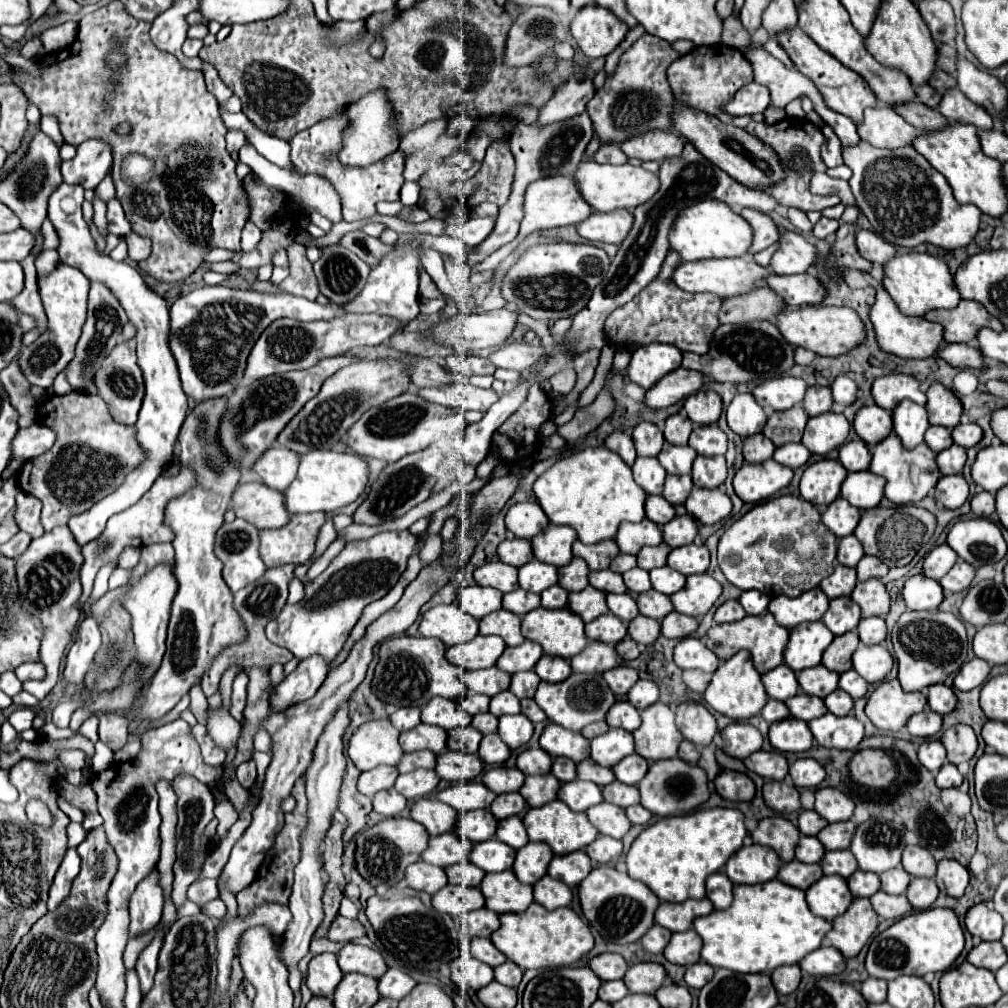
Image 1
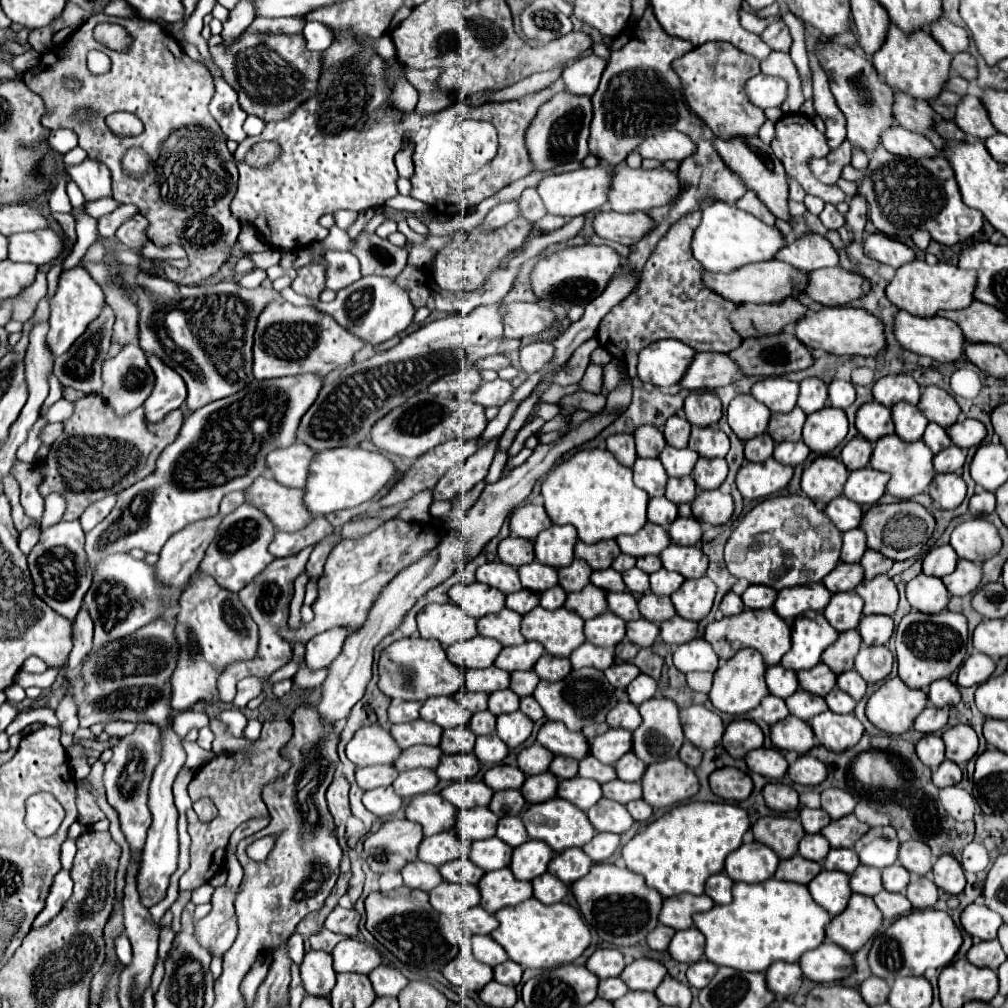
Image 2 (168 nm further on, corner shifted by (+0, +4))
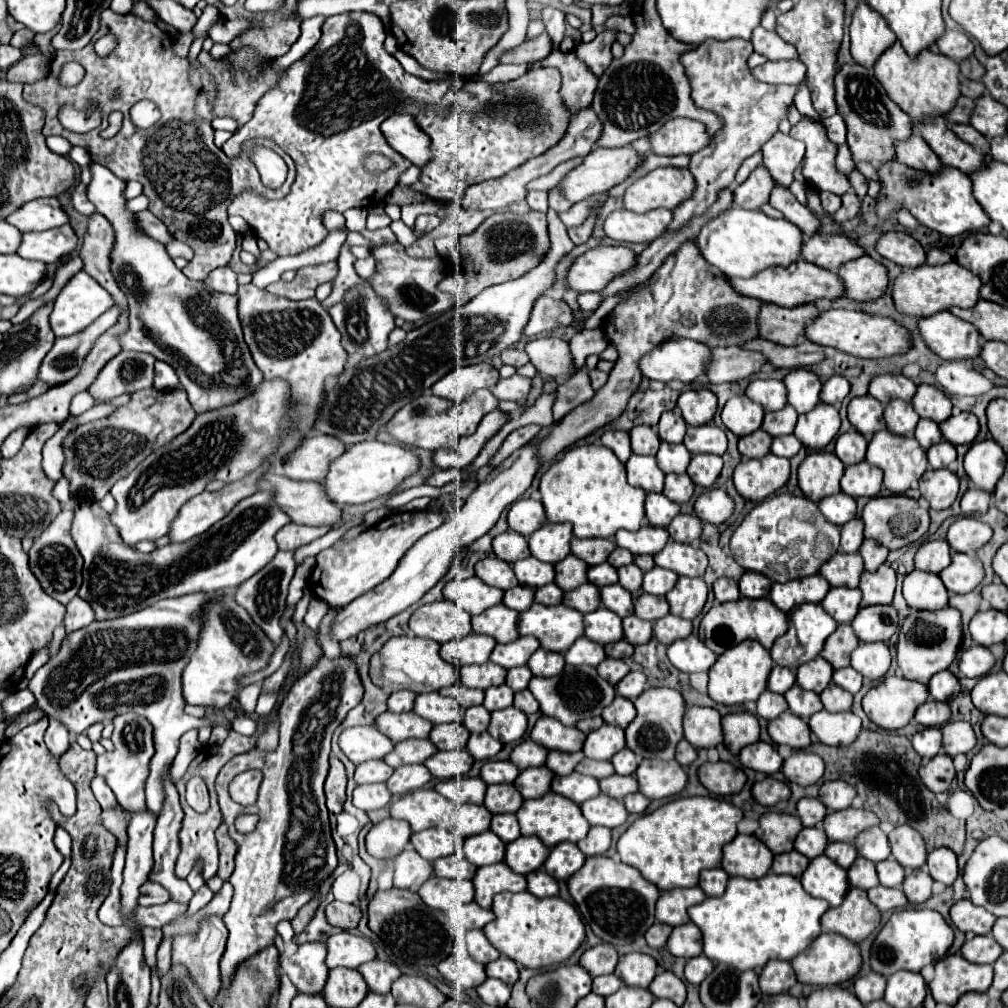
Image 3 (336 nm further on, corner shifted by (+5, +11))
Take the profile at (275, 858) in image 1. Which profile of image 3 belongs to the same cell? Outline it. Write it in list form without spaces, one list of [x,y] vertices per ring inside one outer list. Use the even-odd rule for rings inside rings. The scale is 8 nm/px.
[[[342,654],[340,658],[326,658],[326,656],[322,656],[322,658],[318,660],[318,664],[316,664],[312,670],[308,670],[304,676],[300,676],[300,678],[296,680],[296,684],[292,686],[290,694],[286,696],[286,700],[284,700],[282,706],[280,706],[280,744],[278,744],[278,748],[276,748],[274,752],[260,752],[260,750],[256,748],[256,750],[252,750],[252,752],[248,752],[248,754],[236,756],[236,758],[232,758],[232,760],[220,770],[220,774],[218,774],[218,778],[216,778],[216,794],[218,794],[218,804],[220,804],[222,818],[224,818],[224,822],[228,824],[230,836],[232,836],[232,838],[236,840],[236,844],[238,844],[236,870],[234,870],[234,874],[232,874],[232,878],[230,878],[230,884],[234,886],[234,898],[232,898],[230,910],[228,910],[228,914],[226,914],[226,918],[224,918],[226,928],[228,928],[228,932],[230,932],[230,938],[228,938],[228,946],[226,946],[224,958],[222,958],[222,962],[220,962],[220,968],[222,968],[222,990],[220,990],[220,996],[222,996],[224,990],[228,988],[230,978],[232,978],[232,974],[234,974],[234,968],[236,968],[240,962],[244,962],[248,956],[252,956],[252,954],[264,950],[268,944],[274,944],[276,924],[278,924],[280,920],[292,920],[292,918],[298,914],[300,906],[304,904],[304,892],[306,892],[306,902],[308,902],[308,900],[312,898],[312,894],[318,890],[320,882],[324,882],[324,878],[328,878],[328,874],[332,874],[334,868],[336,868],[336,864],[338,864],[338,858],[336,858],[336,846],[334,846],[334,840],[332,840],[332,836],[330,836],[330,822],[328,822],[328,810],[326,810],[326,799],[323,787],[324,780],[326,780],[326,774],[328,774],[328,756],[330,756],[330,740],[332,740],[332,734],[334,734],[334,730],[340,726],[340,722],[346,718],[346,714],[348,714],[354,706],[360,704],[362,696],[364,696],[364,688],[362,688],[362,682],[360,682],[360,676],[358,676],[358,668],[356,668],[354,658],[348,656],[348,654]],[[246,770],[260,770],[260,772],[262,772],[262,784],[260,784],[260,790],[258,790],[258,800],[256,800],[252,806],[246,806],[246,808],[244,808],[244,806],[236,804],[236,802],[228,796],[228,784],[232,782],[234,776],[238,776],[238,774],[242,774],[242,772],[246,772]],[[238,814],[258,814],[260,820],[258,820],[256,828],[254,828],[250,834],[240,834],[240,832],[234,828],[234,818],[236,818]],[[282,898],[290,898],[290,900],[294,898],[298,908],[288,908],[288,906],[286,906],[286,908],[280,908],[280,916],[268,916],[268,910],[274,908]]]

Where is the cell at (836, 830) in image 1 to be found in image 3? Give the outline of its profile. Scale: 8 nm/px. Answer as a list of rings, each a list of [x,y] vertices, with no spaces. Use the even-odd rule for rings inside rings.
[[[846,808],[846,810],[838,810],[838,812],[830,812],[824,822],[822,828],[828,834],[830,842],[854,842],[854,838],[872,828],[878,826],[878,816],[870,810],[856,810],[856,808]]]

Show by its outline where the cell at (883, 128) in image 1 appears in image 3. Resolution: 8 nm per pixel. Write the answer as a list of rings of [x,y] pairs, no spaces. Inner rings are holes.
[[[922,136],[908,138],[908,142],[898,142],[896,144],[896,158],[912,166],[914,170],[924,170],[928,174],[938,174],[942,170],[942,162],[936,156],[936,152],[928,146],[928,142]]]

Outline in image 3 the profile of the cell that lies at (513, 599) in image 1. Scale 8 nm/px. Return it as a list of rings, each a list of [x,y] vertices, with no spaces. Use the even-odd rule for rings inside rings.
[[[516,586],[504,592],[504,604],[516,612],[524,612],[534,602],[534,590],[528,586]]]

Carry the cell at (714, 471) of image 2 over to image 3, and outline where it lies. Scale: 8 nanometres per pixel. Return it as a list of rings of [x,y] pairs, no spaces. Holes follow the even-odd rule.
[[[712,454],[692,456],[688,464],[688,476],[692,478],[694,484],[702,488],[710,488],[720,476],[720,470],[722,470],[722,458],[716,458]]]

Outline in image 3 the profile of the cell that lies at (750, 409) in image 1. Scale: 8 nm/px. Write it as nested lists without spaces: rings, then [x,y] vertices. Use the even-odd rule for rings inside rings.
[[[748,396],[730,398],[722,410],[724,426],[738,438],[758,430],[762,426],[762,418],[764,418],[762,406],[752,402]]]

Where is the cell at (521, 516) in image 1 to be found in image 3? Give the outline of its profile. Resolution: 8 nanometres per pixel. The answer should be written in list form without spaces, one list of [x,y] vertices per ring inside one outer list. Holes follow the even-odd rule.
[[[520,498],[508,510],[508,526],[522,536],[530,536],[542,524],[546,524],[546,514],[540,500]]]

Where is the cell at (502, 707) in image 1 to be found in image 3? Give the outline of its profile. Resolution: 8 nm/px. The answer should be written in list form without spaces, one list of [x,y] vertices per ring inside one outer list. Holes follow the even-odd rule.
[[[502,684],[502,686],[492,686],[492,688],[486,690],[484,706],[488,708],[488,712],[494,712],[494,710],[500,710],[500,708],[512,706],[512,700],[514,700],[512,688],[508,688],[506,684]]]

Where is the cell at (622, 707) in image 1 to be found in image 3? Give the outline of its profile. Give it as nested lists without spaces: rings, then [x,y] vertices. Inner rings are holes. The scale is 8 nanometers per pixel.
[[[616,696],[614,702],[602,712],[602,718],[604,718],[604,722],[608,722],[608,724],[626,728],[626,726],[636,718],[636,708],[634,708],[634,704],[632,704],[628,698]]]

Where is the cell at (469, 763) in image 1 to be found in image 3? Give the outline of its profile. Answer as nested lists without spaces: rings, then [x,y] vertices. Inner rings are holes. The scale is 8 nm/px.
[[[452,750],[452,752],[436,752],[424,766],[430,770],[430,774],[438,780],[450,780],[468,774],[472,768],[474,758],[466,750]]]

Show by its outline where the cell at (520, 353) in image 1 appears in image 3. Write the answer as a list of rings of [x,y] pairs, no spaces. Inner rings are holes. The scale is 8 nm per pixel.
[[[554,336],[536,338],[526,344],[526,354],[530,356],[530,362],[538,368],[538,372],[546,376],[562,378],[562,376],[572,376],[576,372],[570,346],[562,338]]]

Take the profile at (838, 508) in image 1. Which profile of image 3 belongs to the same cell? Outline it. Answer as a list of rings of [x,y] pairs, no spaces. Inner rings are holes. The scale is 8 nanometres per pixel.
[[[844,492],[822,498],[818,508],[832,524],[838,524],[838,526],[846,524],[848,520],[852,520],[856,516],[856,500]]]

